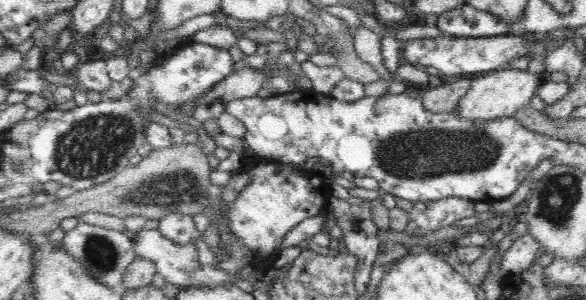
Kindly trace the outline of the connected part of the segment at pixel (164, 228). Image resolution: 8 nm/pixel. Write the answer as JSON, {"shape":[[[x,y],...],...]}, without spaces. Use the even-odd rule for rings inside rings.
{"shape":[[[181,212],[168,213],[164,218],[159,219],[157,230],[175,244],[181,246],[195,244],[197,240],[203,238],[203,234],[196,229],[192,217],[193,215],[182,214]]]}

